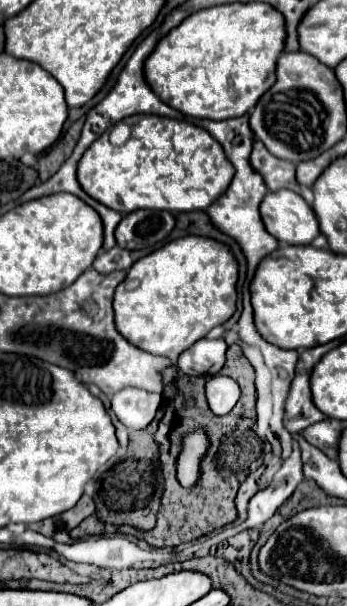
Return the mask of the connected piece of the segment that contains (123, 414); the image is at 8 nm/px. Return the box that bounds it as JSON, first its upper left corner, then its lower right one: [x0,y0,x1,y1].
[112,388,160,430]

